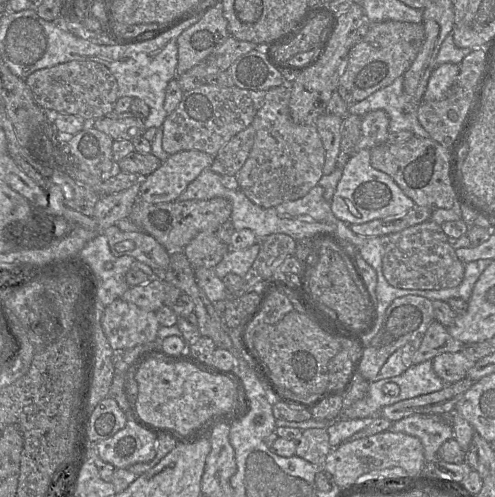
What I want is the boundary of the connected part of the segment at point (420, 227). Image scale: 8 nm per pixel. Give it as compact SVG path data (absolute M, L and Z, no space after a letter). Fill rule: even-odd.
M431 220L382 236L382 272L392 287L410 290L453 288L462 282L464 266L441 226Z

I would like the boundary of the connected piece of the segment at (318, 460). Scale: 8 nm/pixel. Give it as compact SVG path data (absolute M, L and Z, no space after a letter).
M309 428L302 431L301 438L296 442L295 454L317 466L318 470L324 470L331 450L327 429Z

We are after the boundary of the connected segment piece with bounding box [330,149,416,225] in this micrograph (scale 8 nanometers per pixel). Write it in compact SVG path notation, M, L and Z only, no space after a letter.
M363 149L347 161L330 203L335 217L348 225L404 214L416 205L389 175L372 167L370 158L371 151Z

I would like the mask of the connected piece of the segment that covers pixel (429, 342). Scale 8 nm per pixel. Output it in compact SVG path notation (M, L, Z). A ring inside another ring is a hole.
M434 320L428 327L420 347L413 356L412 363L419 364L432 360L442 353L456 353L464 349L465 344L454 339L448 328Z

